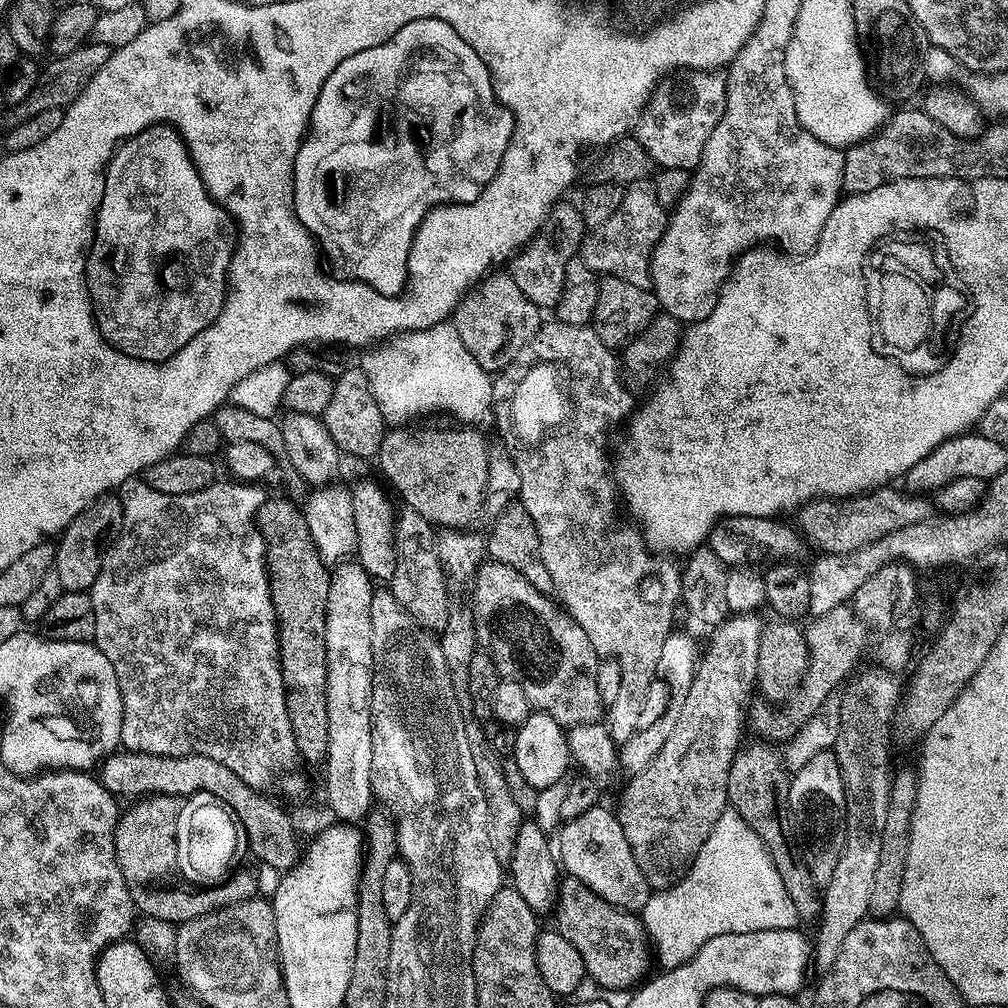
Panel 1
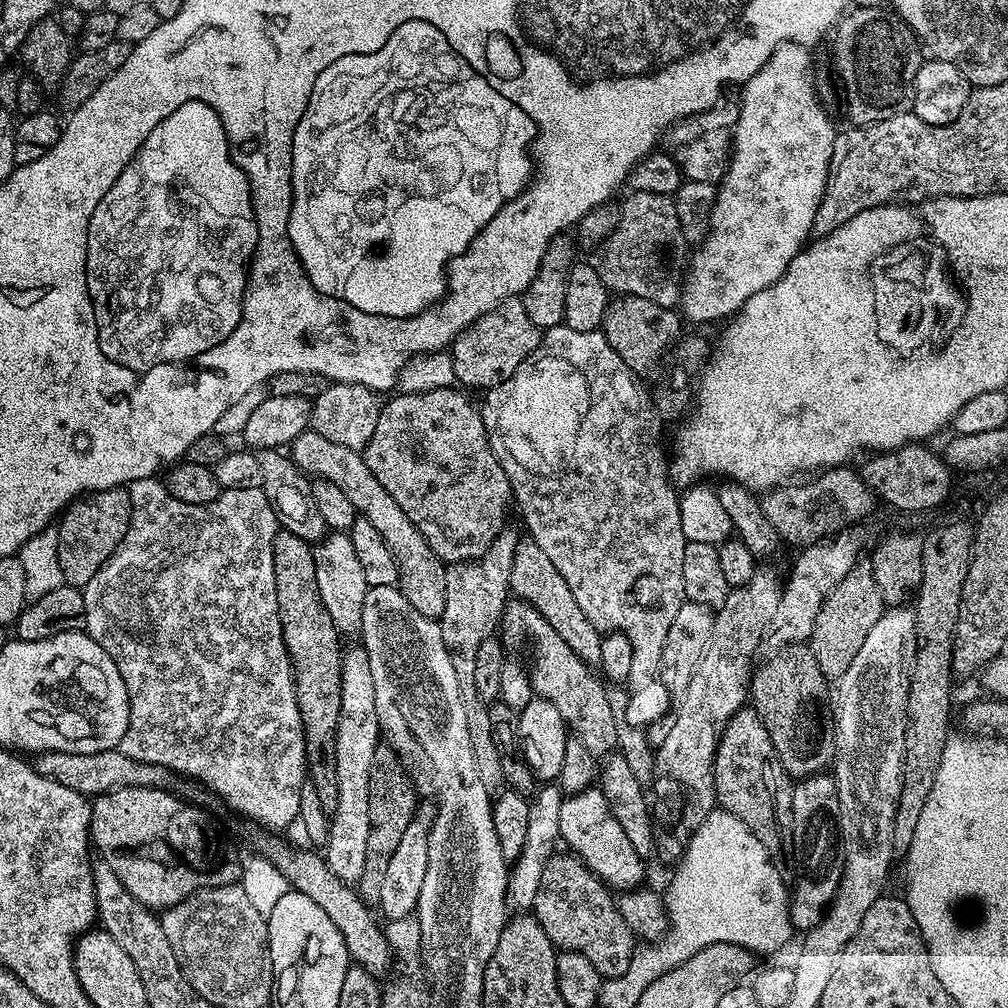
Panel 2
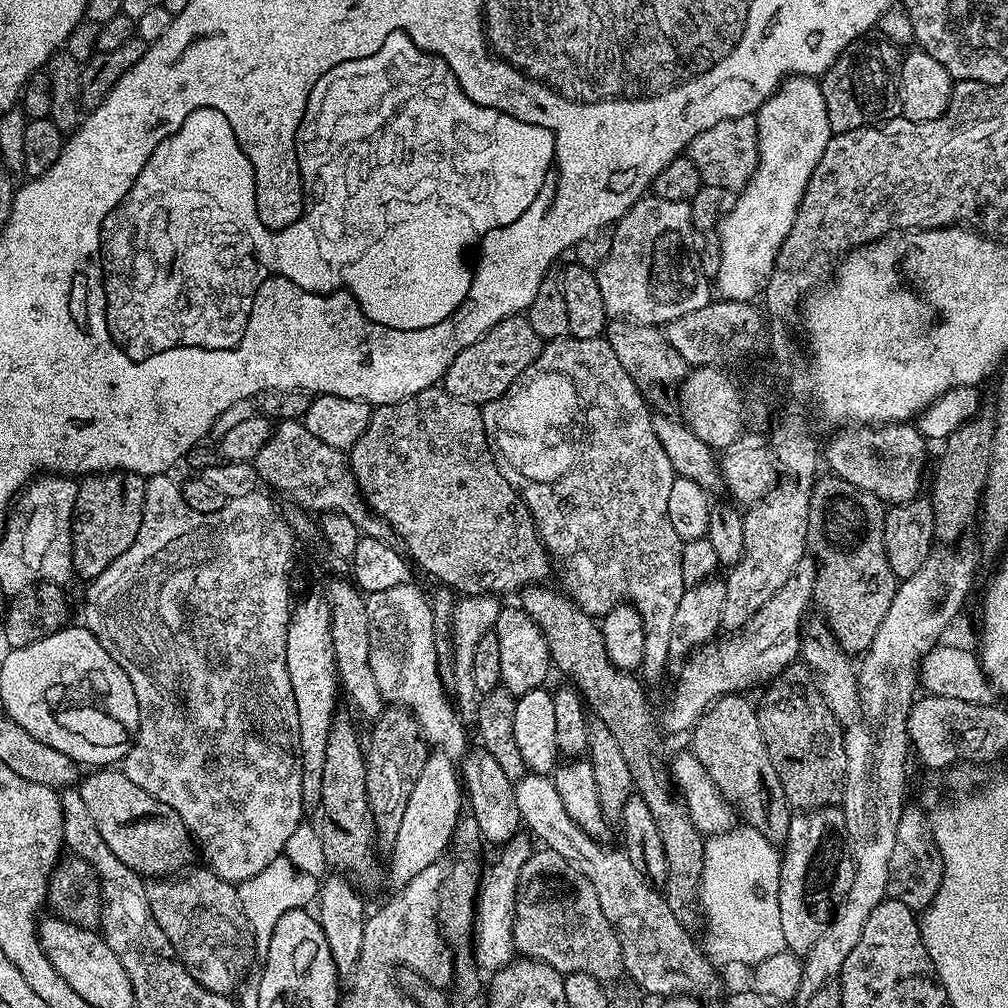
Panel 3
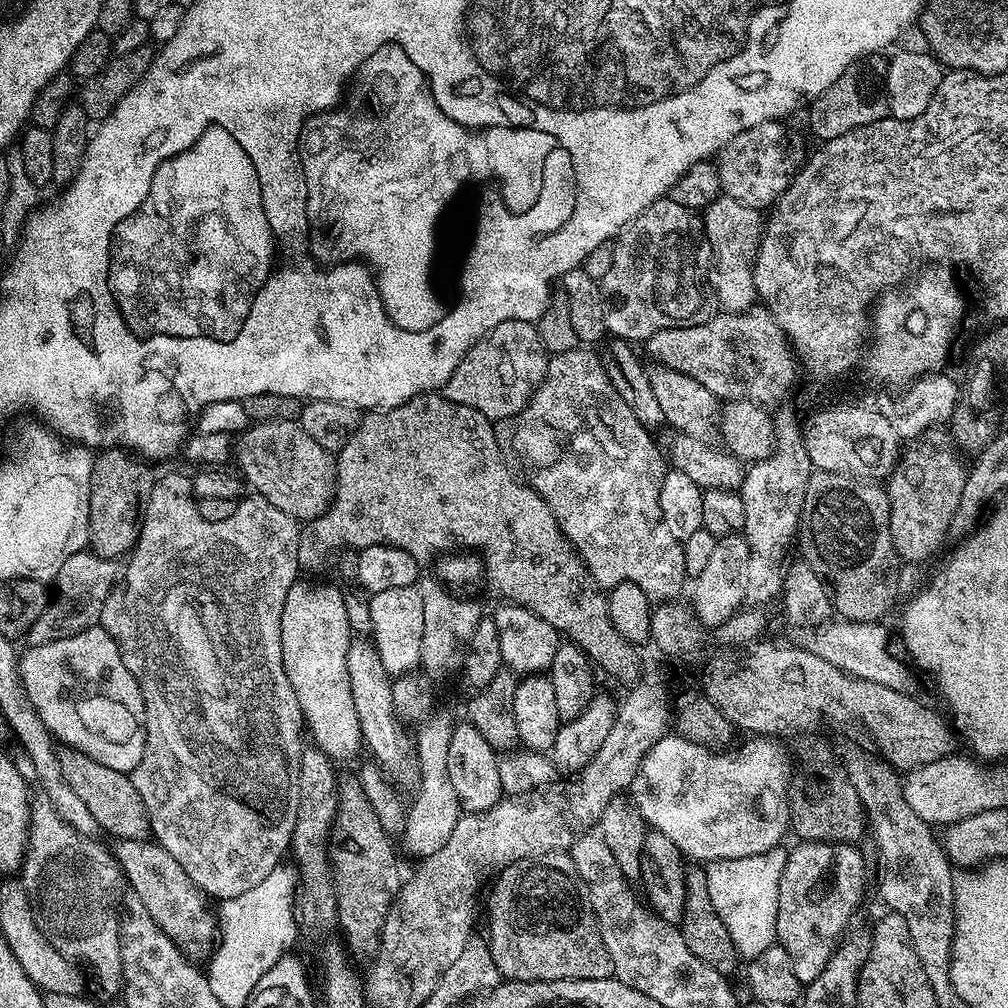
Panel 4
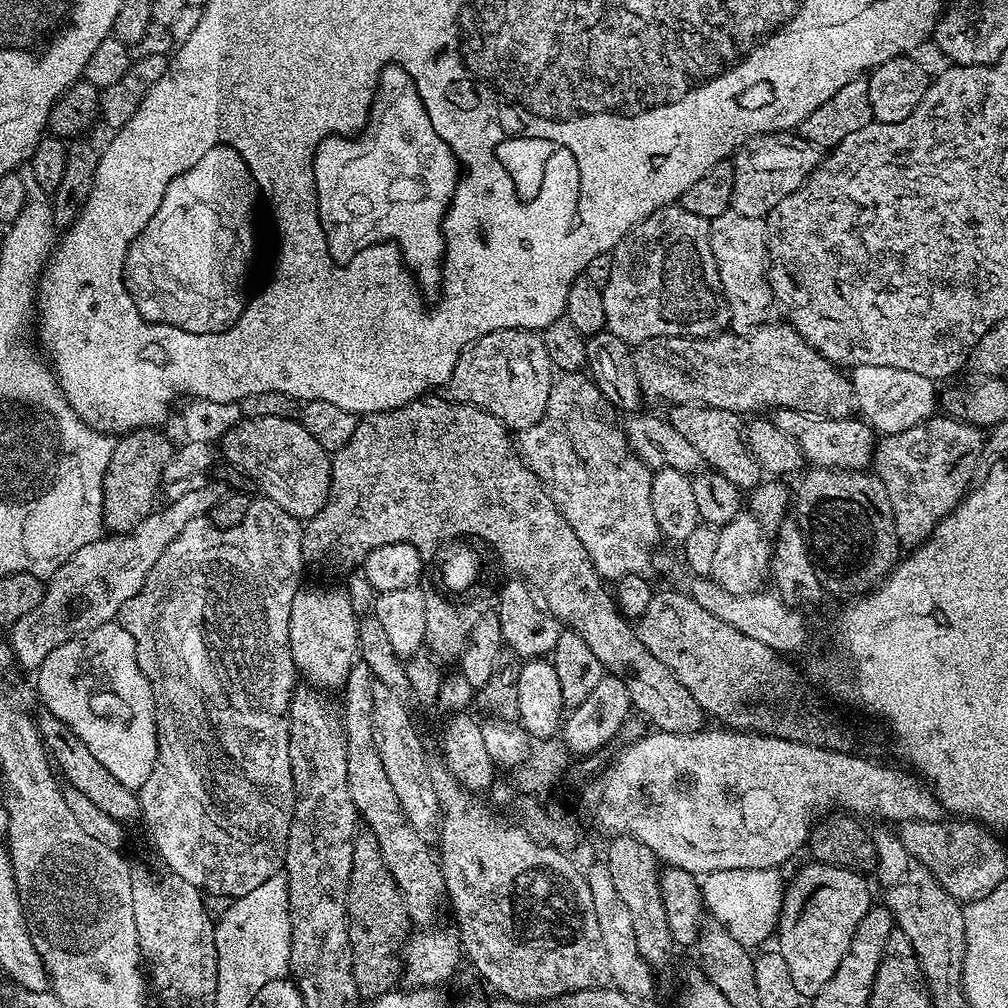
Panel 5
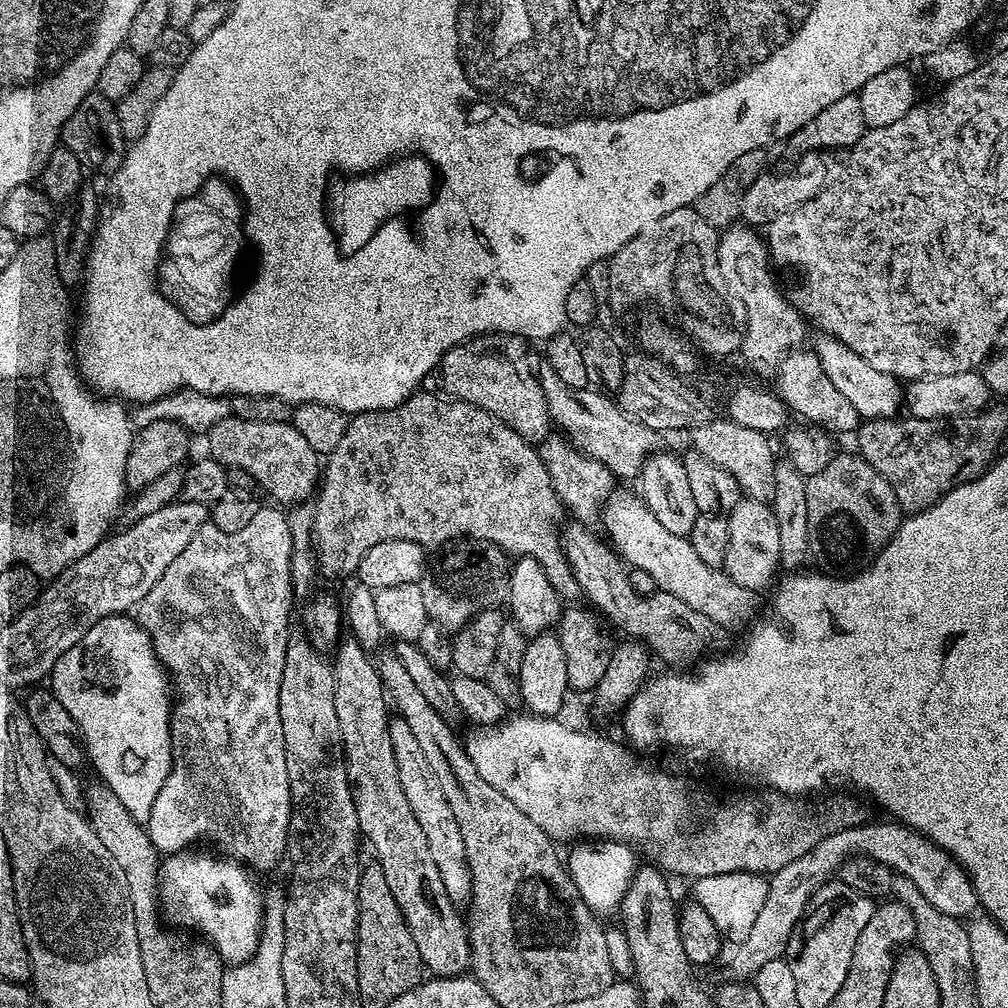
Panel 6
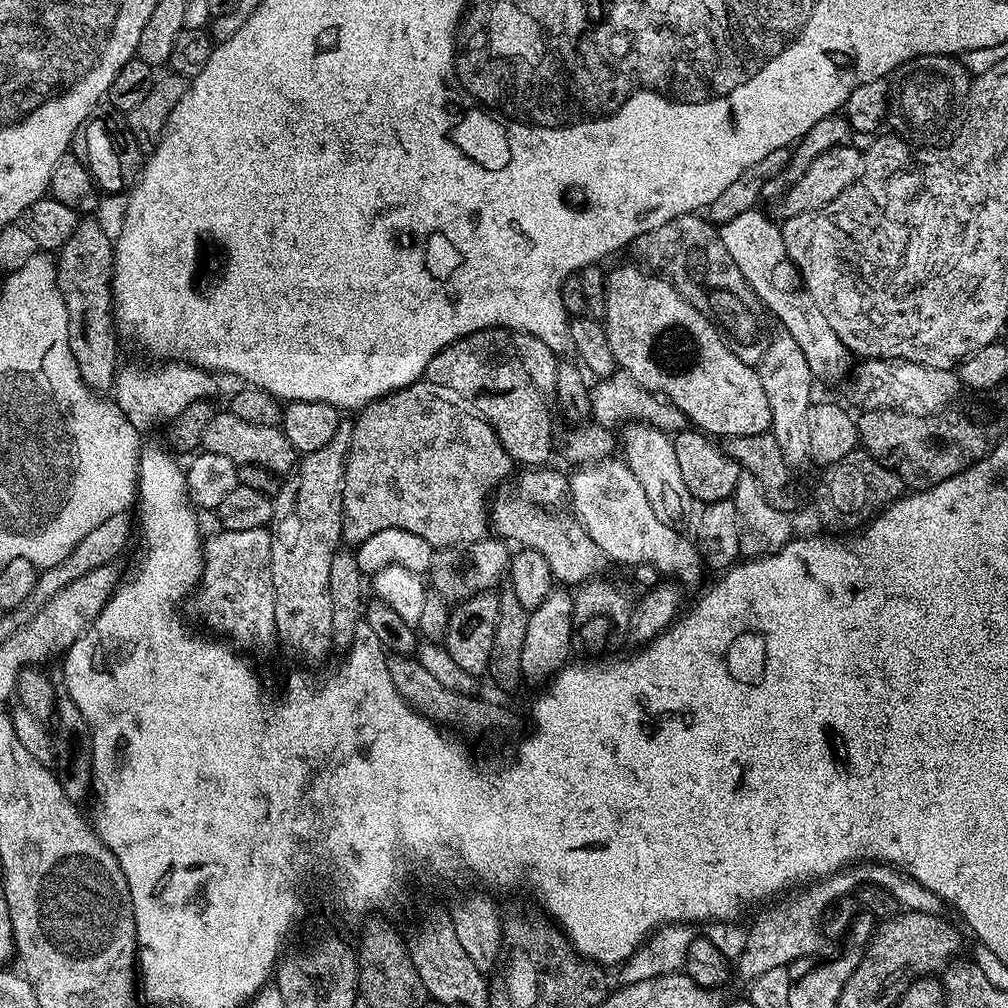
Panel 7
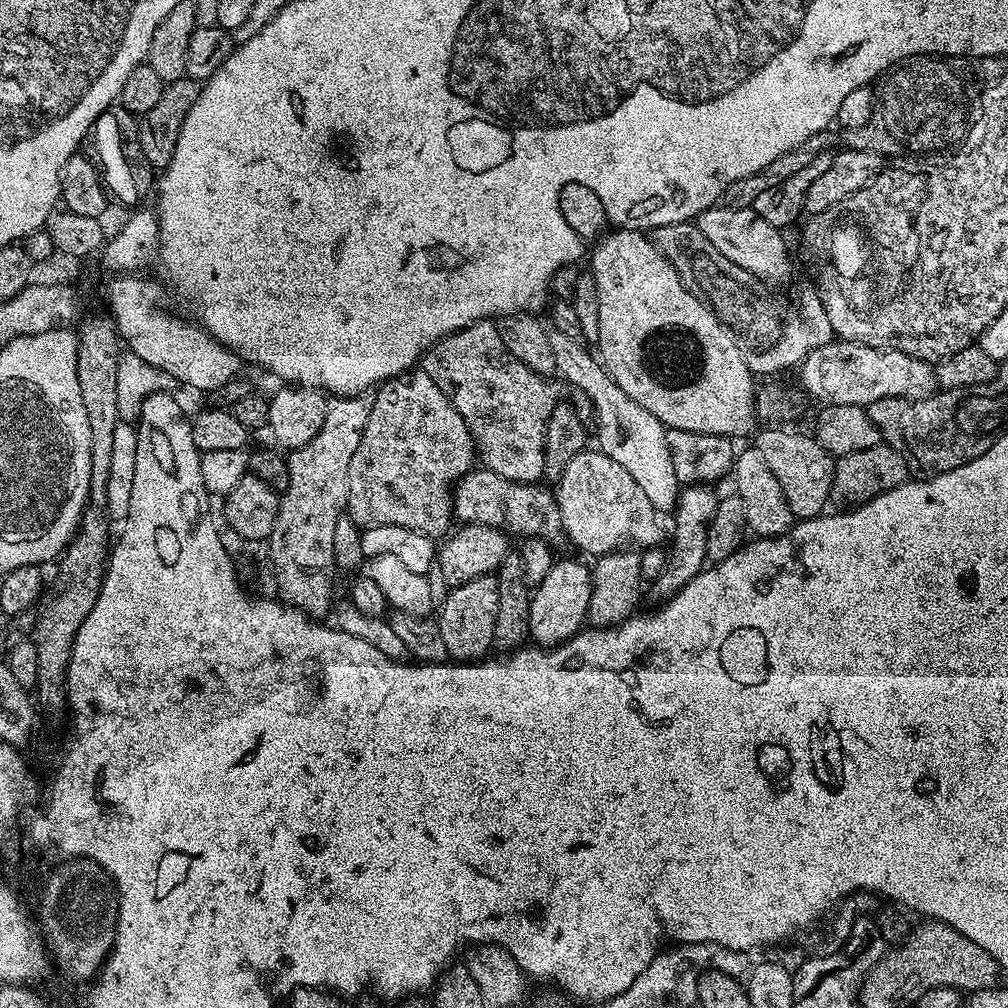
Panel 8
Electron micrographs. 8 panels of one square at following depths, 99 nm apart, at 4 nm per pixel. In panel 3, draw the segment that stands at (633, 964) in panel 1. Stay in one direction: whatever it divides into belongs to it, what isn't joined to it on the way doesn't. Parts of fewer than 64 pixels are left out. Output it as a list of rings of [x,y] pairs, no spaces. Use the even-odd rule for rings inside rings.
[[[533,851],[532,857],[522,868],[520,885],[516,891],[512,947],[521,957],[541,960],[546,966],[562,974],[581,972],[590,974],[601,982],[616,982],[625,975],[618,934],[610,926],[606,914],[602,914],[602,906],[598,906],[598,894],[594,894],[594,886],[590,886],[585,876],[578,874],[578,870],[574,870],[574,866],[570,866],[566,858],[562,858],[562,854],[557,852]]]

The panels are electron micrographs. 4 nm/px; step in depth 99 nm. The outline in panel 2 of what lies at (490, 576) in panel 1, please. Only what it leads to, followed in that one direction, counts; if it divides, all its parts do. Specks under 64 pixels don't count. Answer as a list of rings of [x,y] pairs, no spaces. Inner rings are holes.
[[[509,599],[500,618],[498,639],[524,665],[533,693],[558,709],[569,733],[580,740],[592,756],[604,758],[617,751],[620,728],[614,710],[610,710],[605,685],[597,673],[578,658],[558,634],[554,634],[554,628],[542,618],[542,614],[538,614],[538,610],[534,610],[534,606],[525,600]]]

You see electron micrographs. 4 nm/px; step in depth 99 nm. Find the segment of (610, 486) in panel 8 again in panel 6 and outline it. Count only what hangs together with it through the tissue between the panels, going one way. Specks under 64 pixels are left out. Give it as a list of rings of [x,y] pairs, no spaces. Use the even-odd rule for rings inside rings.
[[[613,491],[602,509],[604,526],[608,530],[607,539],[615,551],[631,567],[647,570],[659,591],[682,598],[686,606],[698,610],[698,614],[706,614],[713,624],[720,626],[724,619],[738,619],[740,611],[748,604],[749,589],[738,586],[721,569],[706,566],[702,558],[694,554],[694,546],[688,537],[670,534],[670,530],[666,530],[666,526],[654,518],[639,495],[631,496],[628,492],[620,491]]]

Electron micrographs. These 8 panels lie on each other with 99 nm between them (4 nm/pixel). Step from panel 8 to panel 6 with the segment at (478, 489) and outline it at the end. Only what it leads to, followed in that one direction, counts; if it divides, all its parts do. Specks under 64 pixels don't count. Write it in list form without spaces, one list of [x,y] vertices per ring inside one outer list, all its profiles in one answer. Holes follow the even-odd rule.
[[[572,522],[568,529],[563,529],[562,536],[568,564],[581,593],[585,597],[588,595],[587,603],[597,604],[601,612],[599,615],[609,616],[625,632],[625,637],[645,644],[655,659],[657,656],[665,660],[668,666],[695,665],[705,655],[703,652],[707,650],[708,643],[718,632],[717,625],[706,618],[706,614],[698,614],[698,610],[686,606],[682,598],[674,598],[674,594],[659,590],[649,596],[638,596],[630,586],[627,571],[623,567],[620,569],[621,557],[607,543],[599,544],[583,523]]]

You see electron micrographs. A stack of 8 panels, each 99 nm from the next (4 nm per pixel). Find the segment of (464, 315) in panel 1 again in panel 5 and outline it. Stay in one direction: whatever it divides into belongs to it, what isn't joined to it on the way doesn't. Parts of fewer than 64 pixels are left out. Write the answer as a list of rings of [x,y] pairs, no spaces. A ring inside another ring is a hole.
[[[503,328],[473,340],[465,348],[446,388],[452,391],[451,399],[457,404],[473,404],[494,414],[505,428],[523,430],[537,424],[546,414],[553,379],[554,369],[550,354],[546,354],[543,335],[527,328]]]

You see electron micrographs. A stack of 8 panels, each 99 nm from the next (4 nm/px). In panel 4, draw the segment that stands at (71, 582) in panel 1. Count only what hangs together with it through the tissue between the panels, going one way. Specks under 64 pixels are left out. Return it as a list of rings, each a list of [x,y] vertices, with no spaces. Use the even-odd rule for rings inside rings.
[[[122,448],[101,451],[92,462],[92,489],[90,490],[90,530],[88,542],[91,551],[103,560],[115,561],[116,556],[127,557],[136,547],[140,527],[144,524],[150,490],[156,476],[143,459]]]

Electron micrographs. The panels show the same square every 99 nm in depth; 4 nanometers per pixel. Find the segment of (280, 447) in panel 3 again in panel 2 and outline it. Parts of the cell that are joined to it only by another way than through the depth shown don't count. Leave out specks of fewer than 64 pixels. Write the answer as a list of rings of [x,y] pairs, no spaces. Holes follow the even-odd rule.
[[[309,430],[292,440],[290,457],[301,472],[317,472],[321,481],[338,486],[338,490],[342,490],[342,494],[350,498],[357,513],[364,516],[366,522],[370,522],[370,526],[378,530],[378,534],[382,534],[382,542],[386,542],[390,554],[394,554],[400,575],[398,587],[406,602],[410,602],[410,606],[414,606],[418,614],[439,618],[446,606],[446,565],[438,559],[434,550],[430,550],[418,526],[414,526],[414,522],[406,518],[402,506],[398,506],[398,502],[390,498],[390,492],[382,486],[382,482],[378,482],[378,478],[370,474],[370,466],[366,466],[363,455],[346,446],[338,446],[338,442],[330,442],[330,438],[322,438],[322,434]]]

